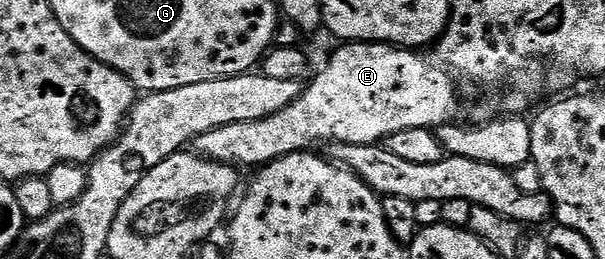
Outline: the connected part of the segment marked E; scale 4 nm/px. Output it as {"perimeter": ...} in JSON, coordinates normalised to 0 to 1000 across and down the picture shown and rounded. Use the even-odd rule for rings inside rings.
{"perimeter":[[[567,162],[559,181],[542,224],[540,251],[521,297],[512,297],[514,324],[511,309],[501,359],[471,425],[445,456],[359,486],[359,502],[345,502],[345,517],[332,517],[319,544],[321,583],[342,618],[359,622],[360,633],[403,633],[415,649],[420,633],[436,641],[466,614],[468,602],[512,575],[512,556],[527,556],[532,541],[555,556],[626,556],[638,544],[643,517],[656,517],[656,502],[721,502],[731,479],[744,479],[754,459],[759,371],[752,359],[750,317],[745,313],[747,282],[737,259],[724,243],[711,247],[702,220],[693,216],[699,208],[691,197],[651,170]]]}

